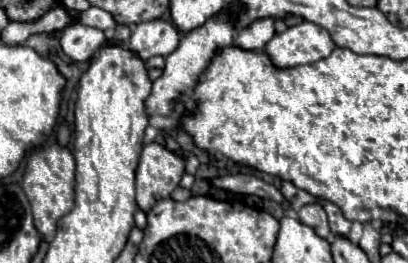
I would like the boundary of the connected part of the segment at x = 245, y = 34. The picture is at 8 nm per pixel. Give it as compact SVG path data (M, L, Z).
M258 18L238 32L238 38L232 42L242 50L262 50L274 36L274 18Z

